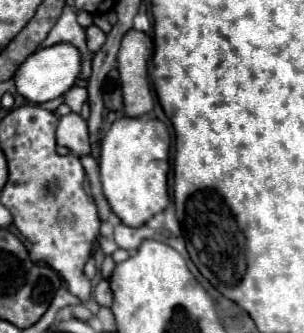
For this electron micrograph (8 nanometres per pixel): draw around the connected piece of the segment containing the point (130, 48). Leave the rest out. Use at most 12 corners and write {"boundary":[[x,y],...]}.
{"boundary":[[131,29],[116,68],[123,115],[154,107],[147,65],[153,42]]}

